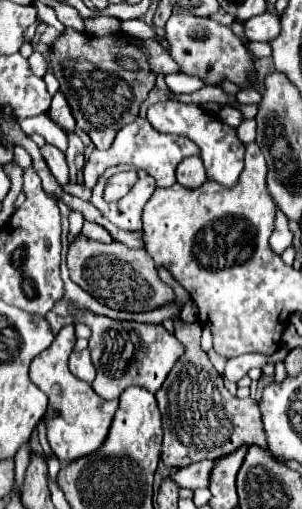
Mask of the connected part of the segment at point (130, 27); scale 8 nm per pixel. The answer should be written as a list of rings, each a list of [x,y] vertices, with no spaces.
[[[130,19],[130,21],[122,21],[122,31],[126,33],[126,35],[130,35],[130,37],[134,37],[134,39],[154,39],[154,41],[158,41],[166,51],[170,49],[170,45],[168,45],[168,41],[164,39],[164,37],[158,37],[156,33],[154,33],[154,29],[150,27],[150,25],[146,25],[142,19]]]

